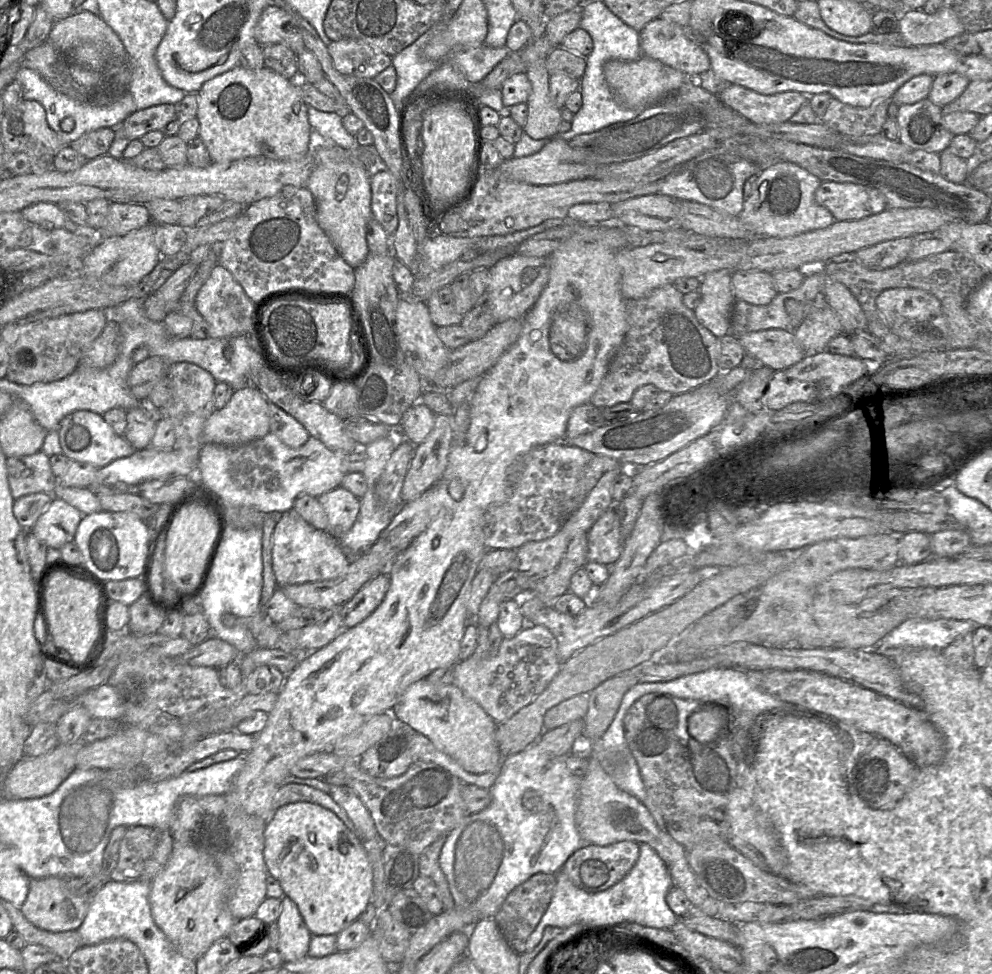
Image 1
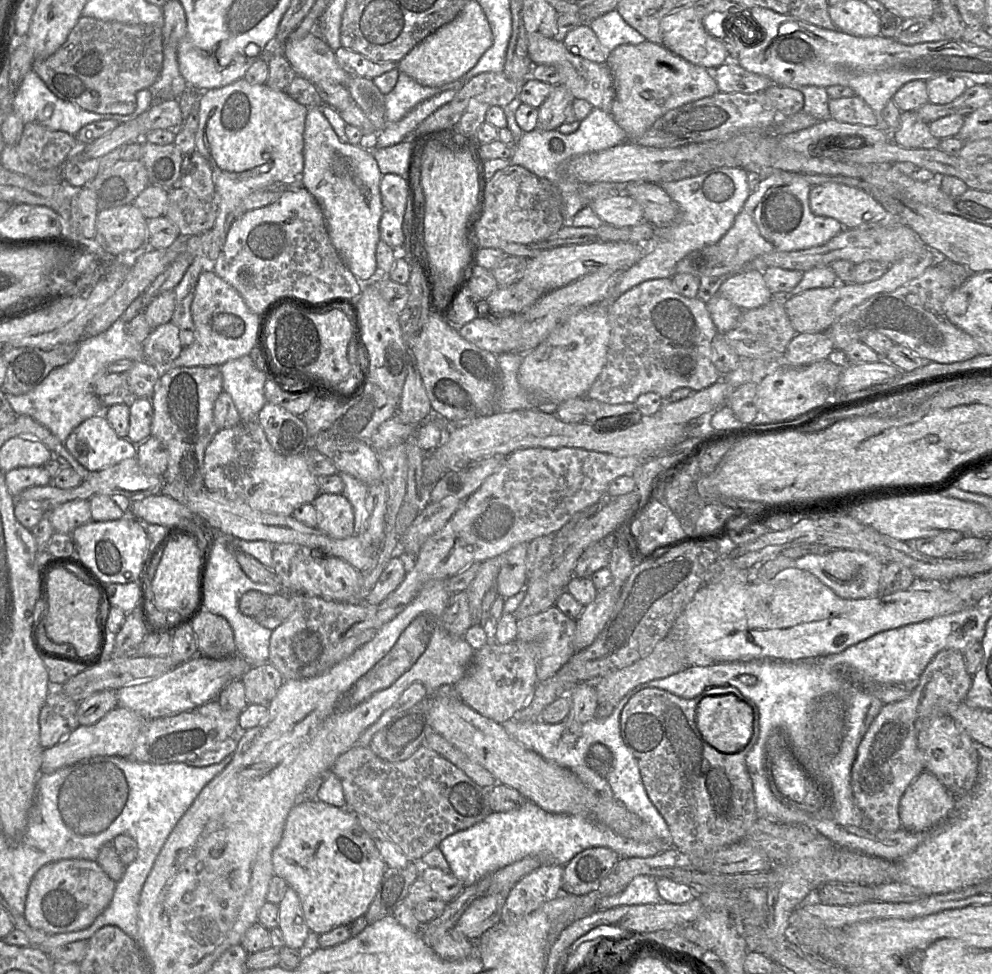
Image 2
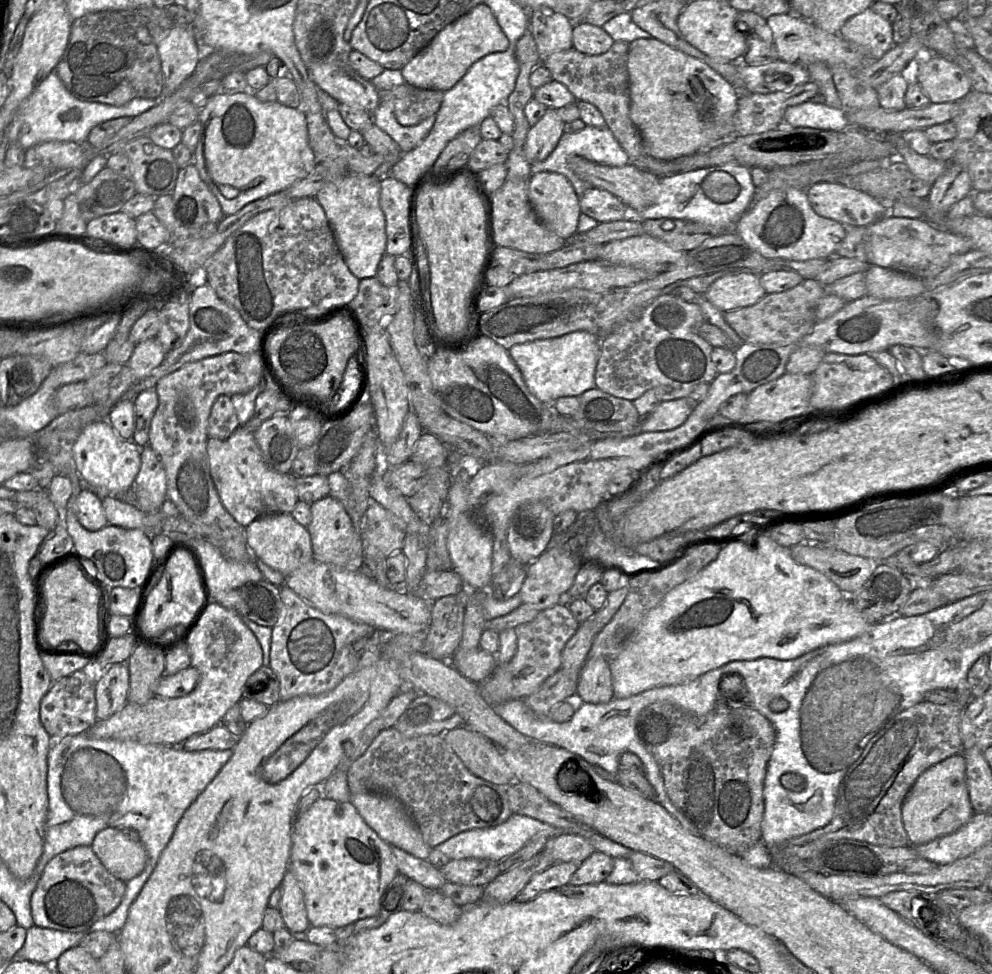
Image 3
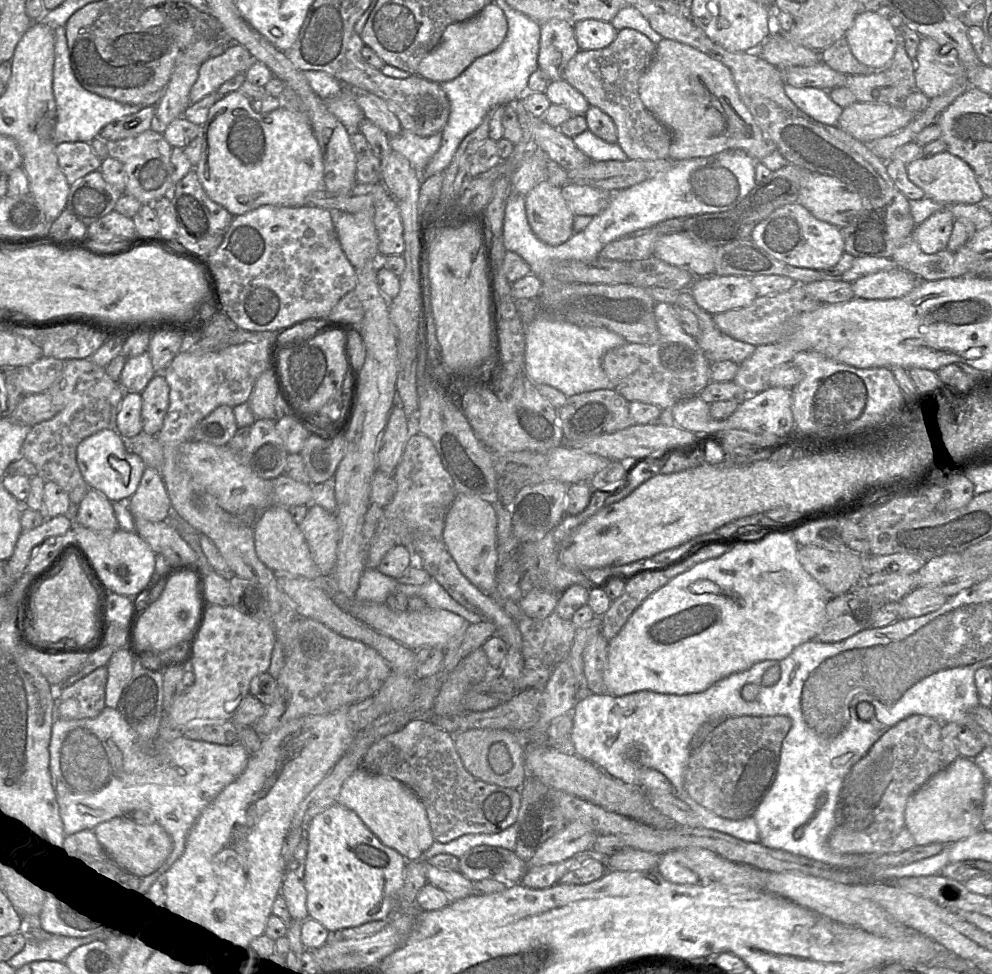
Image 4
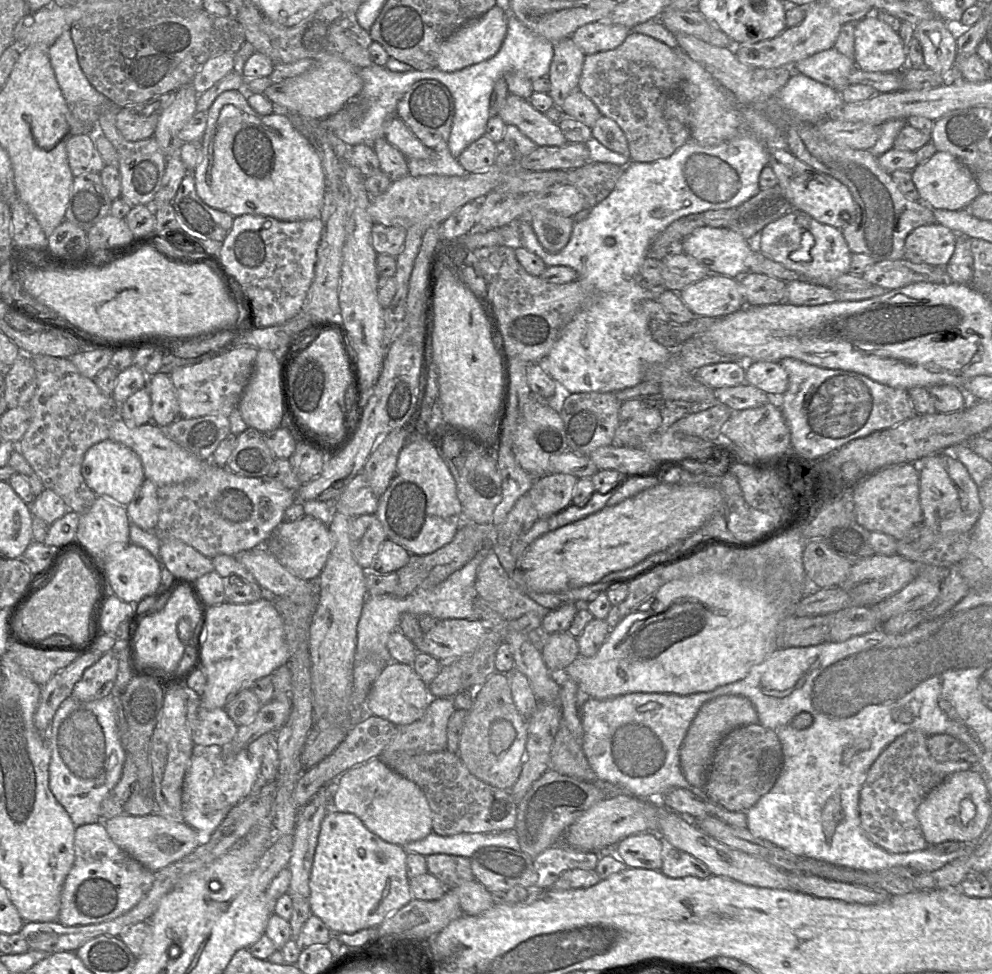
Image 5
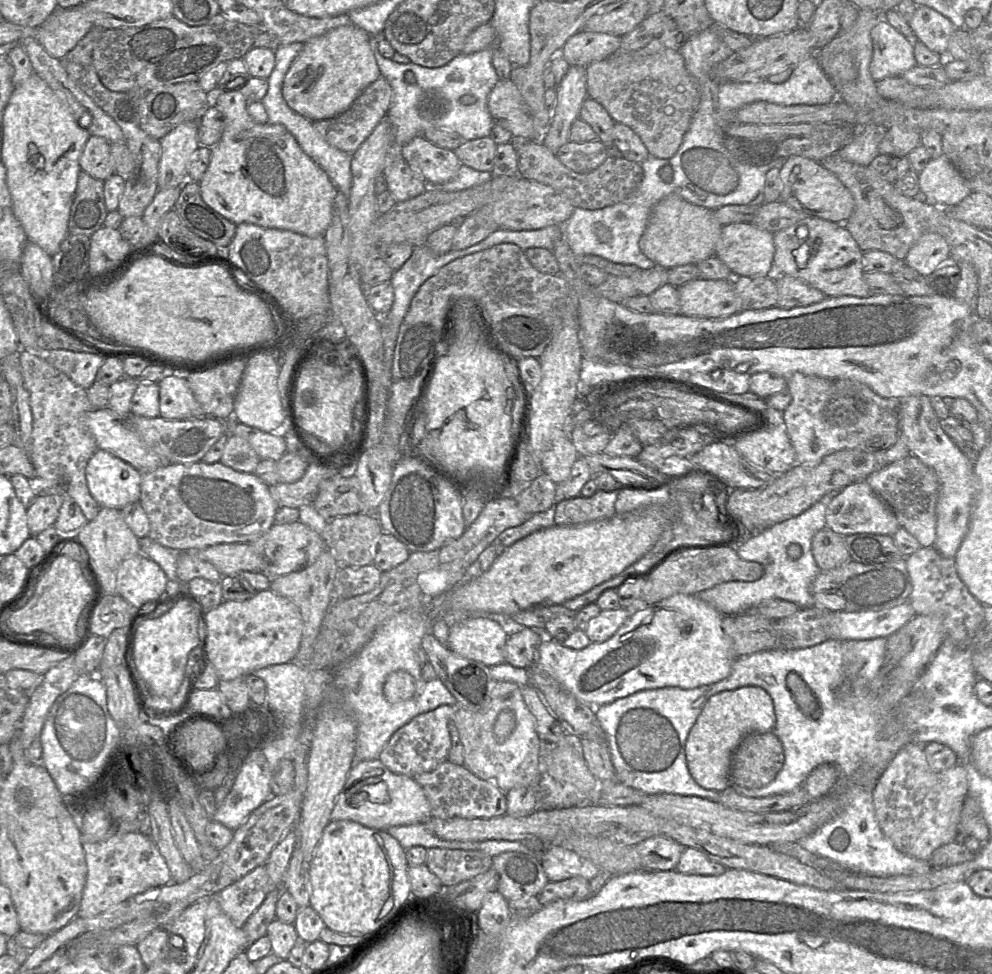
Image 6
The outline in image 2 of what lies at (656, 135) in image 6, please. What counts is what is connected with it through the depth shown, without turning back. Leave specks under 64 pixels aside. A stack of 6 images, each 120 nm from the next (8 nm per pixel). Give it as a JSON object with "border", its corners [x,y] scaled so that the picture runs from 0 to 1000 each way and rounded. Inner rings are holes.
{"border":[[[532,34],[532,52],[538,66],[560,69],[566,76],[566,86],[571,88],[579,102],[589,102],[598,110],[611,115],[617,114],[620,100],[618,79],[611,65],[602,65],[578,55],[571,48],[569,42],[551,39],[544,34]]]}

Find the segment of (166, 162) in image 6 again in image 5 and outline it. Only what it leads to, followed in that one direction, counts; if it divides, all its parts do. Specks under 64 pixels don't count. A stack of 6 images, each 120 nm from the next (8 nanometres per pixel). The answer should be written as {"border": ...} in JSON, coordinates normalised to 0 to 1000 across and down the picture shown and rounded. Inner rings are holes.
{"border":[[[188,87],[181,89],[176,93],[177,98],[175,104],[169,109],[162,117],[155,141],[158,144],[162,154],[168,162],[179,158],[182,150],[185,148],[180,143],[180,136],[186,129],[186,127],[195,120],[198,115],[200,97],[196,92],[194,87]]]}

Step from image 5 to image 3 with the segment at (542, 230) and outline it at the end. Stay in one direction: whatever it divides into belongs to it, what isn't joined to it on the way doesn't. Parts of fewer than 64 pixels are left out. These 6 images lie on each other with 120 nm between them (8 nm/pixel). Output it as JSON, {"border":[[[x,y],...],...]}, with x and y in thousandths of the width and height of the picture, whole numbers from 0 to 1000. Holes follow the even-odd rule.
{"border":[[[546,177],[532,185],[532,203],[543,226],[568,245],[582,239],[584,203],[567,180]]]}

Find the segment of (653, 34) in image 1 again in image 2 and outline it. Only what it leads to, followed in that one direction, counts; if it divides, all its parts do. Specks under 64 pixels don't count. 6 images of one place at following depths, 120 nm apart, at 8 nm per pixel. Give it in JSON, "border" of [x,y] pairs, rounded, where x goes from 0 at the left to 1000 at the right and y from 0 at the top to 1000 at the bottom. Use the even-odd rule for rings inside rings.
{"border":[[[701,4],[685,8],[671,15],[665,23],[665,29],[668,38],[667,46],[698,66],[712,71],[719,71],[734,64],[735,52],[732,44],[714,34]]]}

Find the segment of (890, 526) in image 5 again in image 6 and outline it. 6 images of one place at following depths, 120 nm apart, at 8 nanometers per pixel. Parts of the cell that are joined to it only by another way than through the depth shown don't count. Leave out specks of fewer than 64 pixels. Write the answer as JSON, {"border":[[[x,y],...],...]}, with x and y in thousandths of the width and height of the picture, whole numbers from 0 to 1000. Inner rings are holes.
{"border":[[[916,467],[885,482],[872,493],[900,525],[907,542],[920,549],[929,562],[941,562],[944,552],[944,517],[948,496],[939,480],[924,469]]]}

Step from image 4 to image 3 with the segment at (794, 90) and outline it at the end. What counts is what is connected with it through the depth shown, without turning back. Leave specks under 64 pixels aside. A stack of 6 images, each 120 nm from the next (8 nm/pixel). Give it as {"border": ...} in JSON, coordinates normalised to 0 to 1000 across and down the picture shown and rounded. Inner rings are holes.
{"border":[[[811,104],[807,107],[794,110],[790,123],[800,130],[815,130],[827,133],[838,132],[851,134],[856,128],[853,113],[840,111],[832,106]]]}

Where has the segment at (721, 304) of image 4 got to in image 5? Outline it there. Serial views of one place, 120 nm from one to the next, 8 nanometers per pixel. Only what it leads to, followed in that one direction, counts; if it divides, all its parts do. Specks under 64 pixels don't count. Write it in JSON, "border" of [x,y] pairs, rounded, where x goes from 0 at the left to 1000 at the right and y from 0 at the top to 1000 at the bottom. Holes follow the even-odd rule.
{"border":[[[715,281],[685,301],[691,314],[703,324],[727,326],[752,313],[746,285]]]}

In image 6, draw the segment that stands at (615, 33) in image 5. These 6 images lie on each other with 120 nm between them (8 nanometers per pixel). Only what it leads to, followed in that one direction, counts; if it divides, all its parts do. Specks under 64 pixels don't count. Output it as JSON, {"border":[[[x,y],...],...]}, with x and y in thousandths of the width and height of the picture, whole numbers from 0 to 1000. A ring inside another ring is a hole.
{"border":[[[585,31],[576,37],[567,49],[567,57],[574,67],[592,69],[618,56],[627,39],[614,34]]]}

